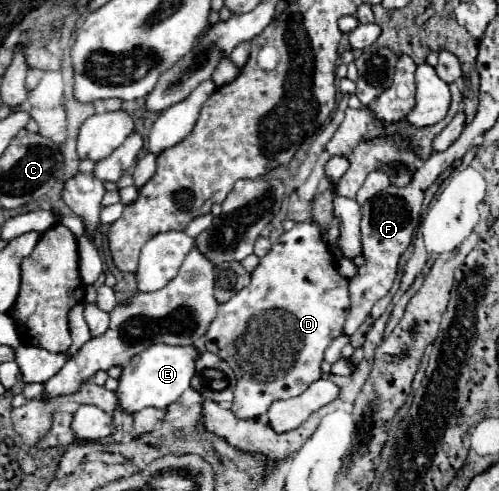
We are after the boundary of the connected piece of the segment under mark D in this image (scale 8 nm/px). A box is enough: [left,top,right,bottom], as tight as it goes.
[205,223,349,419]

